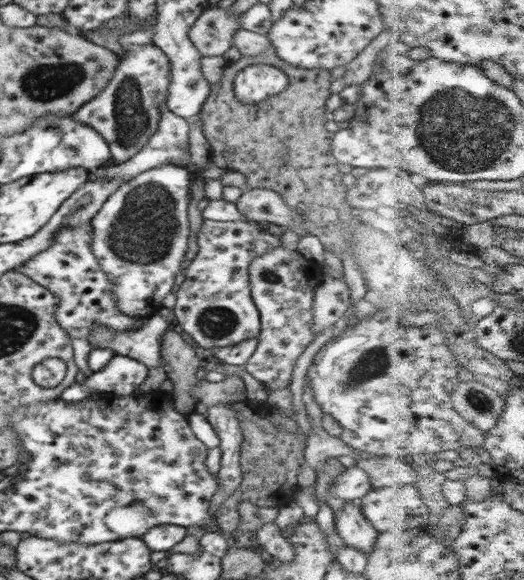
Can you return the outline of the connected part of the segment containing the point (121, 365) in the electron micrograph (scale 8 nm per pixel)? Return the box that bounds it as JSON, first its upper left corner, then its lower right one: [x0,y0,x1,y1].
[61,355,148,404]

